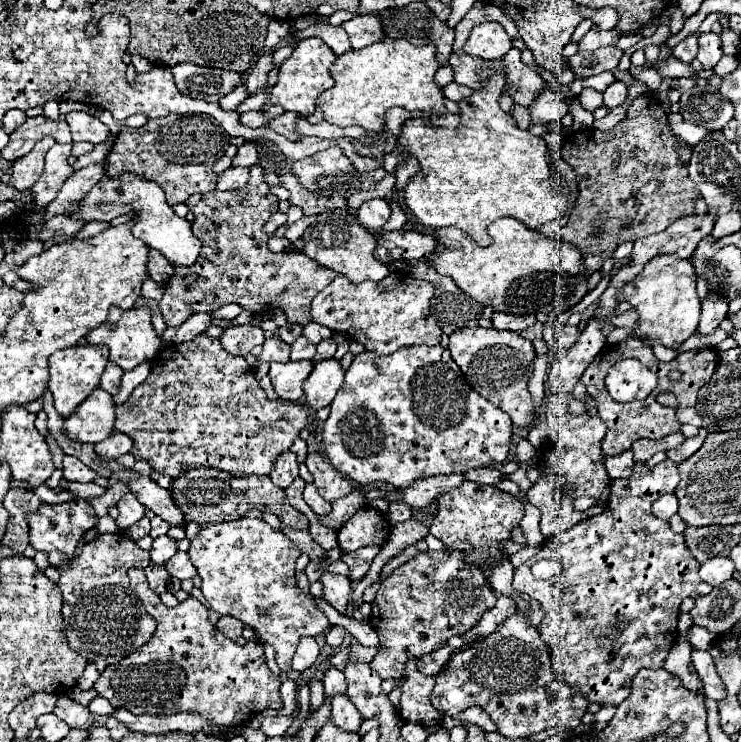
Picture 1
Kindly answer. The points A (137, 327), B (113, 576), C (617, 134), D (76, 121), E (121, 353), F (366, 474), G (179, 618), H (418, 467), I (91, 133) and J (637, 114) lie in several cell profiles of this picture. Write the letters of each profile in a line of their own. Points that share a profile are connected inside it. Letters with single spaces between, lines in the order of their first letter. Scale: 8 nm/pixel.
A E
B
C J
D I
F H
G

